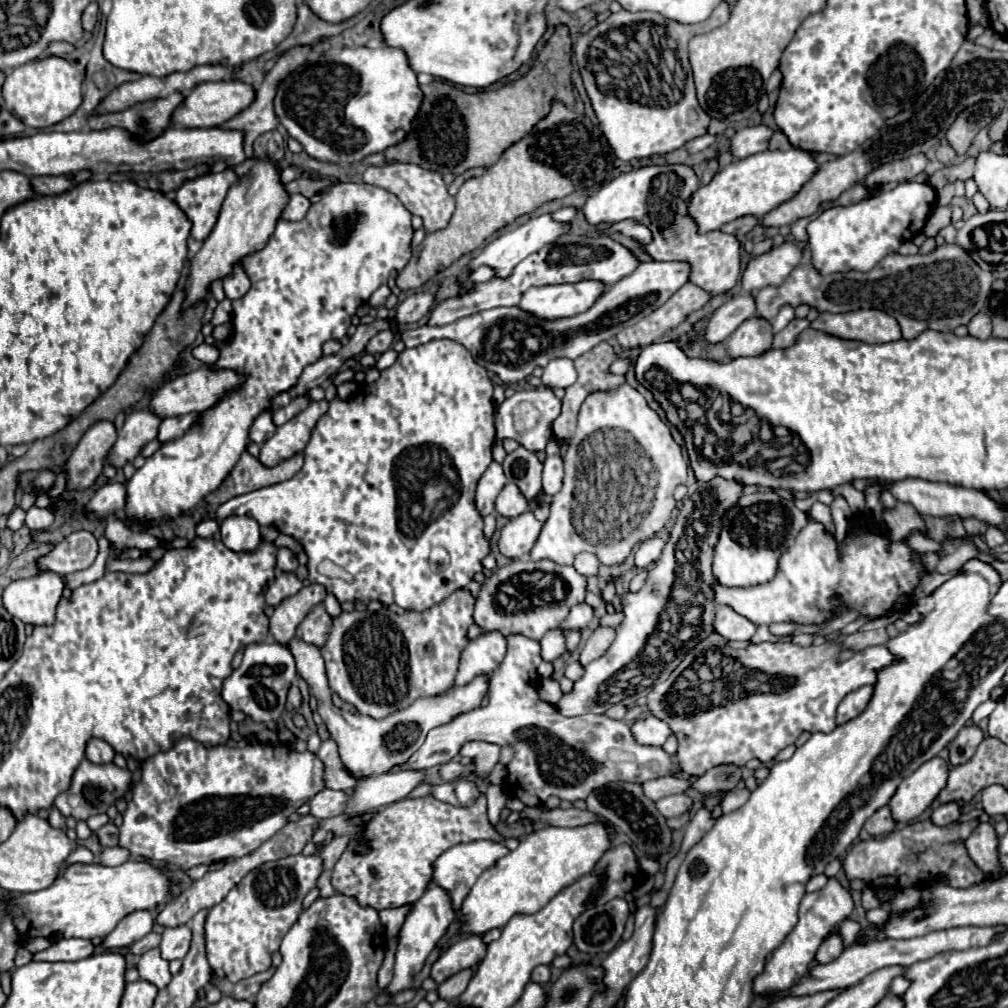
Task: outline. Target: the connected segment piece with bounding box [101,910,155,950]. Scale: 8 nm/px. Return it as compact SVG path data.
M145 910L145 912L133 912L133 914L129 914L129 916L125 916L125 918L117 924L117 928L103 938L101 946L103 946L105 950L125 948L125 946L133 944L135 940L143 938L145 934L149 934L151 928L153 928L153 924L155 924L153 912L147 912L147 910Z

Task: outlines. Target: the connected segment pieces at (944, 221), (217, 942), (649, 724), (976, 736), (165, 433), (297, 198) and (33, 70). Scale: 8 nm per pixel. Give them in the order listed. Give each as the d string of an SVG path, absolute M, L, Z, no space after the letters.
M949 206L947 208L935 208L933 216L929 218L929 222L925 226L925 232L927 232L927 236L937 236L937 232L931 232L931 226L933 226L933 230L939 230L939 228L945 228L949 224L951 224L951 208Z
M287 856L277 862L267 862L249 872L221 904L207 914L207 958L217 976L225 976L231 984L265 972L271 966L271 954L279 950L283 936L289 932L301 914L305 894L315 886L321 874L319 856Z
M657 716L639 718L631 726L631 730L639 744L649 744L649 746L663 746L665 740L673 734L669 724L665 724L663 720L657 720Z
M973 724L963 726L949 744L951 766L959 766L959 764L965 764L967 760L971 760L977 746L981 744L981 740L983 740L983 732L977 726L973 726Z
M185 414L185 416L173 416L173 418L165 418L161 422L161 428L159 428L159 440L161 442L169 442L169 440L175 440L175 438L181 438L189 428L193 428L193 424L197 424L201 414Z
M291 194L289 204L287 204L287 206L283 208L283 212L281 212L281 218L283 218L283 220L291 220L291 222L303 220L305 214L307 214L307 210L309 210L309 206L311 206L311 202L309 202L305 196L301 196L301 194Z
M49 56L43 60L27 62L7 74L3 84L3 98L7 108L31 128L47 128L59 124L61 120L69 118L81 104L81 84L84 77L81 72L65 58Z

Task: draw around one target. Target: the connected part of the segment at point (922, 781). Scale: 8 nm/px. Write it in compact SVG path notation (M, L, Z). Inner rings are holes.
M935 756L921 764L913 774L909 774L897 788L889 802L891 814L897 822L911 822L923 814L937 794L945 788L949 776L949 764Z

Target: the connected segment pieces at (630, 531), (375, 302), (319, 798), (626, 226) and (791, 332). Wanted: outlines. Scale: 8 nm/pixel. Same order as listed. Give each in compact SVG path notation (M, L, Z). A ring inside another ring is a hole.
M621 384L613 392L591 392L581 404L577 418L577 434L563 452L565 478L563 488L551 496L551 514L531 550L531 560L553 560L557 564L573 564L579 552L593 552L605 566L619 566L627 560L639 542L653 538L671 518L675 508L673 490L687 480L687 462L681 446L675 442L669 426L649 408L645 398L629 384Z
M383 284L383 286L379 286L373 294L371 294L371 298L369 298L369 304L371 306L375 306L375 308L379 308L379 306L383 306L383 302L387 300L387 296L391 294L391 290L387 288L387 284Z
M325 788L317 796L313 796L309 804L311 804L311 814L315 818L319 818L319 820L331 818L331 816L339 816L347 808L347 794Z
M625 220L625 222L613 224L613 226L611 226L611 230L617 230L617 232L621 232L621 234L625 234L625 236L633 238L633 240L639 240L641 244L651 242L651 232L649 232L645 226L637 224L637 222L633 222L633 220Z
M797 318L791 320L779 334L775 334L773 348L789 348L789 346L793 346L799 340L801 332L807 330L807 328L809 328L809 320L797 320Z

